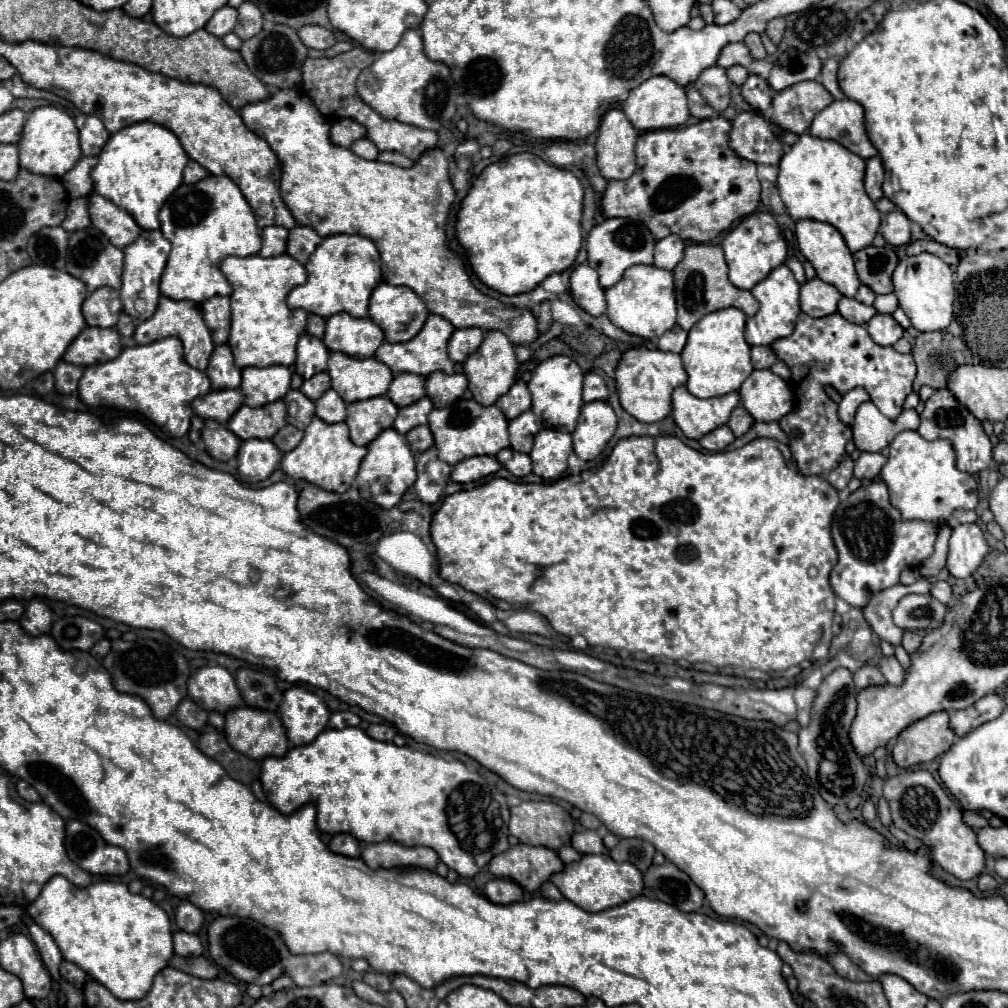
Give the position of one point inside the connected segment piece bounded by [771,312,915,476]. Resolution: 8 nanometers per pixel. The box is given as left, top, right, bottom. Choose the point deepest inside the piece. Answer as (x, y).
(829, 351)

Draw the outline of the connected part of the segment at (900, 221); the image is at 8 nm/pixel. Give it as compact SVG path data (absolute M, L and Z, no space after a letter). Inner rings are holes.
M893 210L889 214L883 216L881 220L881 234L885 236L885 240L893 246L905 246L909 244L909 224L911 220L901 212L901 210Z

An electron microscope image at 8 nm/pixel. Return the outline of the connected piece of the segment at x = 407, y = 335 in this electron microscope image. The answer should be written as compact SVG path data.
M381 282L369 300L369 318L383 328L387 342L407 342L423 328L429 312L411 288Z

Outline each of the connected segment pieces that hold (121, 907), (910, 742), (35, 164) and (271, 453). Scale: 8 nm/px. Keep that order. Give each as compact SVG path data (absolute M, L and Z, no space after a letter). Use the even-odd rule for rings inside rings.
M55 876L27 912L55 938L65 960L83 968L119 1000L143 998L155 974L173 956L171 920L165 910L141 894L131 894L121 882L75 888L63 876Z
M935 712L911 726L907 726L893 746L893 760L899 768L911 768L915 764L931 762L939 754L947 752L955 742L955 734L949 730L949 714Z
M41 106L29 112L27 122L23 126L23 136L17 146L19 146L19 164L35 174L45 176L63 176L81 158L79 130L75 122L65 110L55 106Z
M247 440L241 444L237 454L237 470L243 482L255 484L271 476L281 462L281 452L271 440Z

